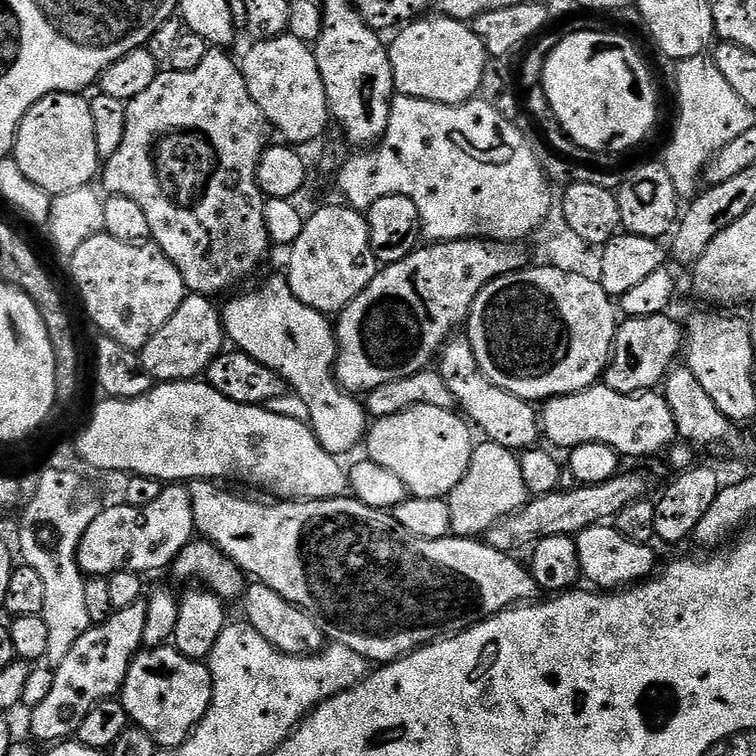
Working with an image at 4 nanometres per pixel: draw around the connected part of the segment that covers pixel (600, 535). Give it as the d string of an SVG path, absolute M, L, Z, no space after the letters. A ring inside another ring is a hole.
M605 522L595 524L586 530L576 533L575 537L576 549L578 550L578 562L580 563L580 574L585 581L589 580L589 585L595 586L600 590L623 590L629 586L635 586L645 578L651 577L657 571L655 547L652 544L643 544L642 542L634 542L630 538L626 538L626 534L622 534L611 523Z

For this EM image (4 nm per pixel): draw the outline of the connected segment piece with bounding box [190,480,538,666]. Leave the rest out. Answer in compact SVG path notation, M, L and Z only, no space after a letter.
M214 480L191 481L197 533L215 544L241 572L278 590L278 594L305 612L311 612L317 621L340 635L339 643L358 650L358 654L377 665L390 664L434 640L462 632L521 602L537 599L538 589L531 571L525 565L523 568L515 555L494 550L483 539L451 534L437 540L418 538L399 524L391 511L371 508L348 494L329 500L259 504L256 500L243 500L224 488L227 487Z

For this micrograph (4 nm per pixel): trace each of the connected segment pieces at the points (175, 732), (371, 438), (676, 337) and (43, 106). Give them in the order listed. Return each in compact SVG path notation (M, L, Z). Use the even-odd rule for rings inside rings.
M175 646L144 648L132 659L118 699L126 706L129 721L150 734L157 749L182 746L210 706L212 675L207 663L190 659Z
M414 406L376 420L366 433L367 459L402 478L415 498L445 499L470 470L473 429L459 411L442 406Z
M668 314L650 318L630 316L619 321L612 359L602 377L602 382L610 386L610 390L618 390L627 396L647 392L655 389L668 375L686 344L686 332L681 321L679 324L670 317Z
M55 92L44 96L22 118L18 134L14 137L14 159L17 166L32 182L48 192L51 197L61 196L70 190L92 184L102 168L98 142L94 138L94 114L91 103L74 92Z

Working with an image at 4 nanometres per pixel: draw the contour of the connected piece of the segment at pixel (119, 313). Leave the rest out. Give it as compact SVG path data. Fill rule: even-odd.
M105 231L99 232L94 238L82 242L78 250L74 250L70 264L72 280L84 299L84 308L89 318L101 328L99 331L103 335L113 336L119 344L133 350L143 348L154 334L158 334L158 330L162 330L162 326L166 326L166 322L170 322L170 318L174 318L174 310L182 306L186 295L184 279L178 266L174 266L166 253L152 242L119 240Z

